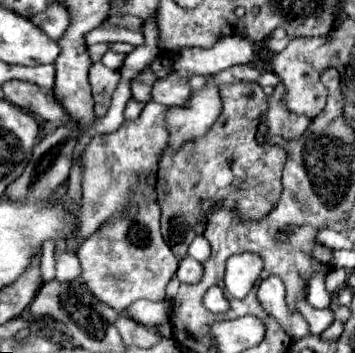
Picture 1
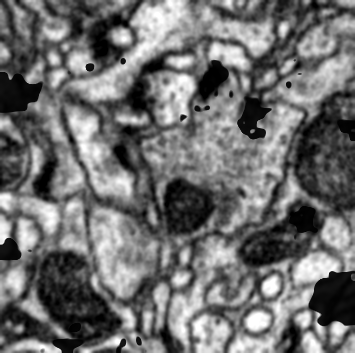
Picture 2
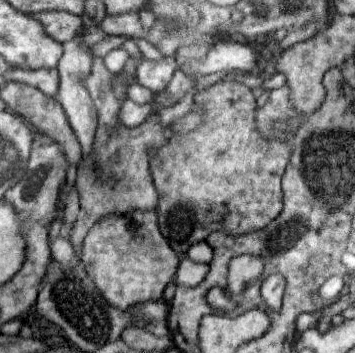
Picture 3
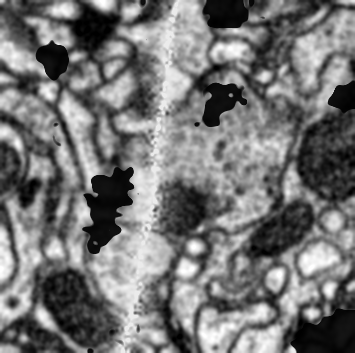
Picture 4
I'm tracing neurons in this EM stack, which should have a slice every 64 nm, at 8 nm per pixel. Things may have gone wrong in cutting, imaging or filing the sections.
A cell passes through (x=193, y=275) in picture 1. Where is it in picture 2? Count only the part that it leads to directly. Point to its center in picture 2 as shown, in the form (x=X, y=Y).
(x=180, y=279)

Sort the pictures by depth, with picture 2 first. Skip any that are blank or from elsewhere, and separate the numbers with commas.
2, 4, 3, 1

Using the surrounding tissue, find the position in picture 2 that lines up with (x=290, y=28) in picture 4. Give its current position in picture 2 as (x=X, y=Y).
(x=288, y=33)

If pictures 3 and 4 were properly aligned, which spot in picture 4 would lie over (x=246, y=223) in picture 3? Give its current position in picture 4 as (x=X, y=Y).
(x=247, y=216)

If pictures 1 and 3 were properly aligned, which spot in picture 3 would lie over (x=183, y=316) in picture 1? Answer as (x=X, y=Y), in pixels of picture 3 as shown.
(x=185, y=315)

